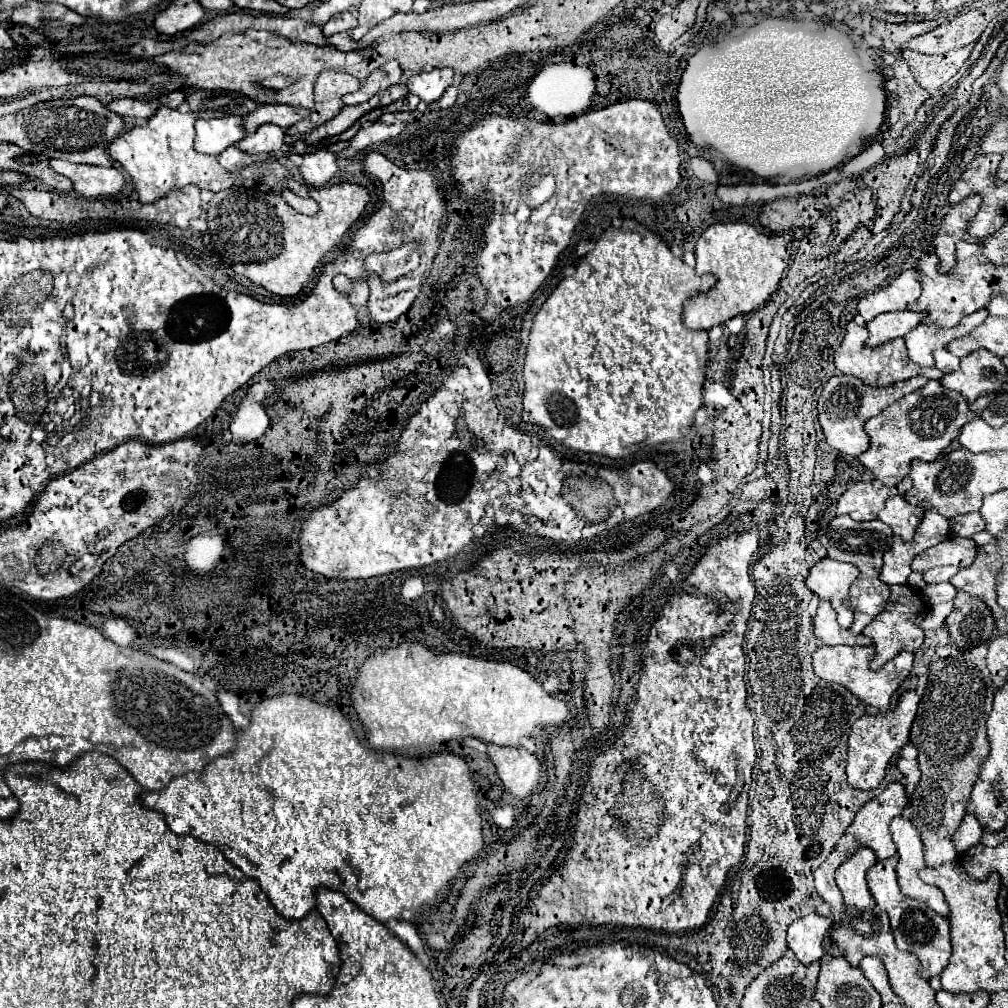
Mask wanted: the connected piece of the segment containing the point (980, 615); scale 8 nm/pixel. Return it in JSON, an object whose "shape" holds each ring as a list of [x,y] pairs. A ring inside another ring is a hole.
{"shape":[[[957,590],[955,608],[945,620],[945,630],[949,632],[953,644],[961,652],[971,650],[973,646],[985,644],[991,638],[993,628],[995,624],[989,608],[983,602]]]}

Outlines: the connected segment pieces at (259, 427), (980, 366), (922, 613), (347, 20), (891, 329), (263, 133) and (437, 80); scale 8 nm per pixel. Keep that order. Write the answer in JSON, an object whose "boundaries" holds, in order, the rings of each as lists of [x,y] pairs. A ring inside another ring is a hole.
{"boundaries":[[[[261,380],[249,386],[247,396],[241,402],[239,412],[235,414],[231,422],[233,438],[237,438],[237,444],[247,444],[249,440],[255,440],[265,434],[269,426],[269,416],[263,410],[263,400],[273,394],[273,384],[269,380]]],[[[975,350],[969,356],[961,358],[961,368],[953,374],[941,378],[941,384],[949,390],[961,392],[969,404],[979,396],[997,392],[997,358],[987,350]]],[[[903,584],[899,588],[891,586],[891,596],[889,596],[889,602],[887,602],[883,614],[879,614],[863,630],[863,634],[869,636],[873,640],[873,646],[875,646],[875,658],[871,662],[873,670],[883,668],[893,656],[897,656],[903,650],[907,650],[907,652],[917,652],[919,650],[919,646],[923,644],[923,638],[925,638],[921,622],[929,614],[929,610],[931,610],[931,606],[925,602],[923,594],[917,588],[913,588],[909,584]]],[[[343,12],[341,16],[335,16],[335,20],[329,20],[325,26],[323,26],[323,34],[325,36],[333,36],[337,32],[347,32],[351,28],[351,14],[349,12]]],[[[889,312],[889,314],[879,314],[875,320],[867,322],[867,330],[869,330],[869,338],[867,338],[867,346],[875,348],[879,344],[885,344],[893,338],[905,336],[909,330],[913,330],[921,320],[923,320],[923,312]]],[[[263,124],[257,128],[255,134],[247,134],[239,144],[239,150],[247,154],[261,154],[261,152],[289,152],[291,146],[285,144],[285,130],[275,124]]],[[[439,68],[439,70],[431,70],[425,74],[411,76],[405,82],[405,86],[409,88],[409,94],[415,94],[425,104],[431,104],[443,96],[443,92],[449,88],[451,80],[453,80],[453,70]]]]}

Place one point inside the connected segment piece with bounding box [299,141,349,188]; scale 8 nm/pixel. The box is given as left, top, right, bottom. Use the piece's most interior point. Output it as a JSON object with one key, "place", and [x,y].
{"place":[319,167]}

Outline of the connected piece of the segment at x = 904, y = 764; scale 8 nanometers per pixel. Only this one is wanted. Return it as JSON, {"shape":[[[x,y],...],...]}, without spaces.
{"shape":[[[899,758],[897,762],[897,768],[903,772],[903,776],[907,778],[907,790],[913,790],[919,782],[919,768],[917,768],[917,758],[911,758],[911,760],[905,760],[905,758]]]}

